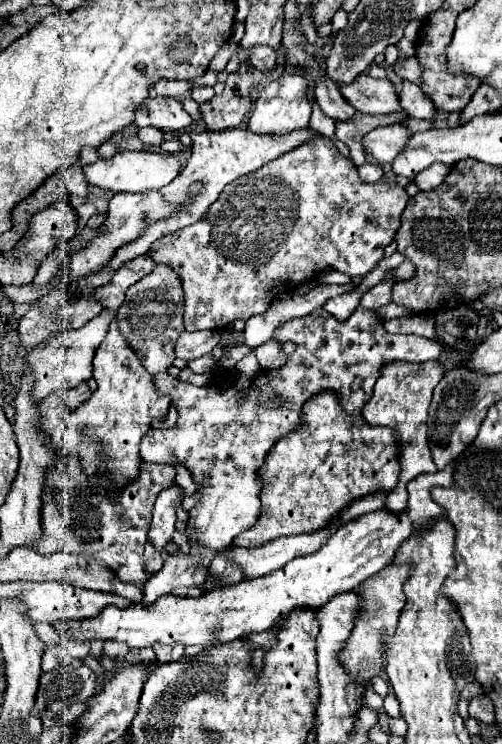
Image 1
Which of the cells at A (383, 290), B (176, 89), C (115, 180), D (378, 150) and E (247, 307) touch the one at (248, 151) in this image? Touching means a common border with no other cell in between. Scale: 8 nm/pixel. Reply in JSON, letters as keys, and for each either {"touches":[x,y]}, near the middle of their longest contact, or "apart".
{"A":"apart","B":"apart","C":{"touches":[173,178]},"D":"apart","E":{"touches":[225,186]}}

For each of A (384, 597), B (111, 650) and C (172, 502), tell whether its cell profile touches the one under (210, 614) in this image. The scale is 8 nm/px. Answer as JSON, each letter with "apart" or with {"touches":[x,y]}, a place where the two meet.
{"A":{"touches":[370,576]},"B":{"touches":[119,641]},"C":"apart"}

